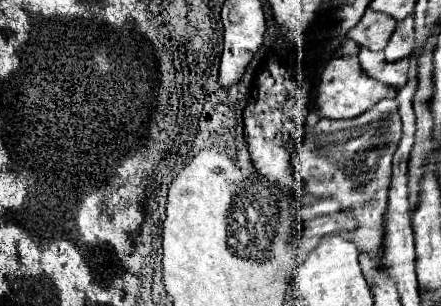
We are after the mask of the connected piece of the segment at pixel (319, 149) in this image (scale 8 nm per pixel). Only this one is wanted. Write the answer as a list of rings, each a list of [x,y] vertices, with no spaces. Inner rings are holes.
[[[385,98],[375,108],[353,120],[319,118],[305,128],[303,140],[293,148],[293,152],[299,154],[291,152],[293,168],[297,172],[295,178],[303,182],[303,188],[309,194],[317,198],[335,198],[339,204],[343,204],[343,212],[355,218],[357,228],[351,232],[339,232],[339,236],[353,242],[361,252],[367,252],[373,262],[379,262],[381,258],[383,218],[391,180],[391,156],[395,152],[395,144],[399,144],[401,138],[397,106],[399,102],[393,98]],[[353,128],[355,138],[349,136],[349,130]]]

